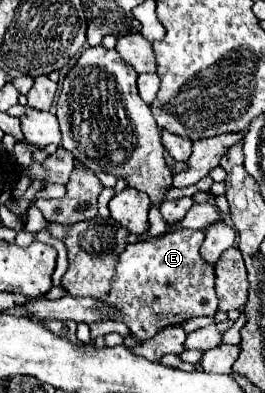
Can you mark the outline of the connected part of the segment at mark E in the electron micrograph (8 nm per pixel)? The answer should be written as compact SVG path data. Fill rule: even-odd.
M175 230L165 238L149 238L145 242L127 244L115 266L111 290L101 302L117 310L111 320L127 324L131 334L145 342L167 326L179 326L189 318L213 316L217 312L213 266L203 262L199 248L203 230Z

